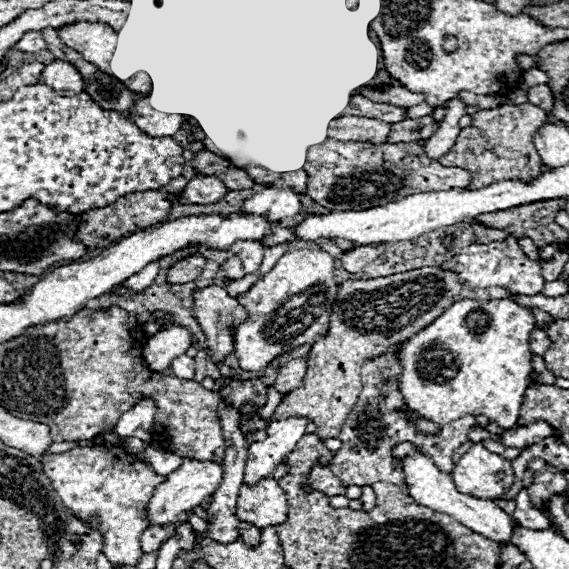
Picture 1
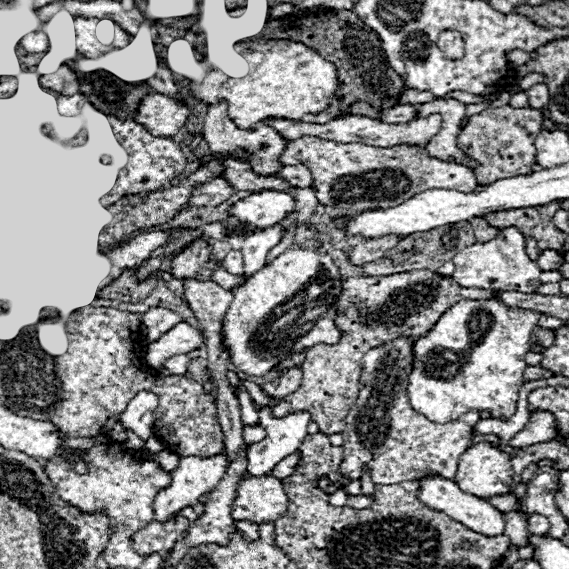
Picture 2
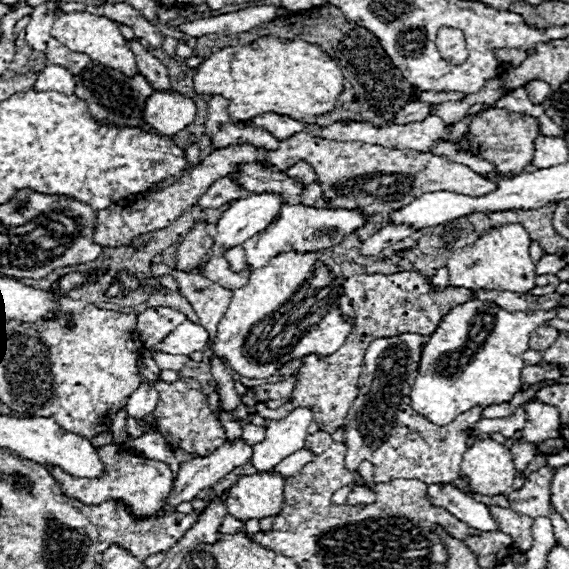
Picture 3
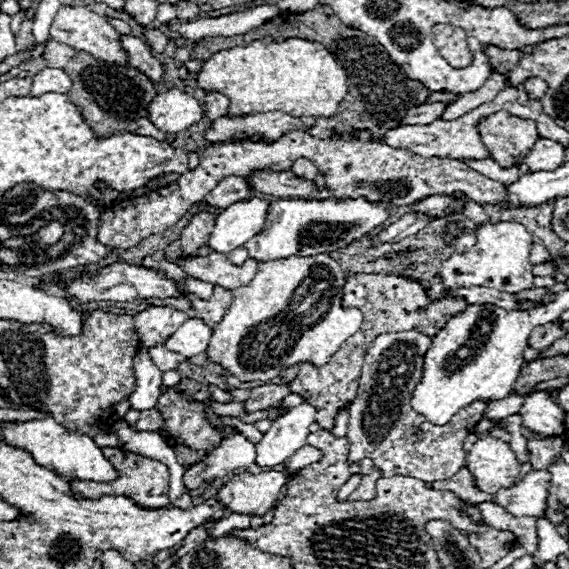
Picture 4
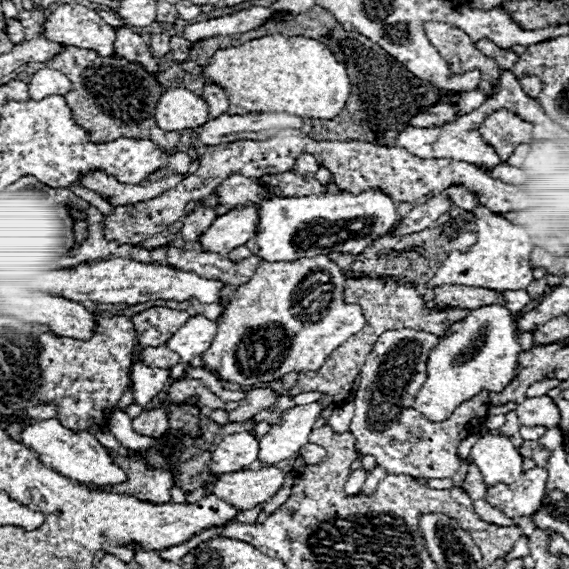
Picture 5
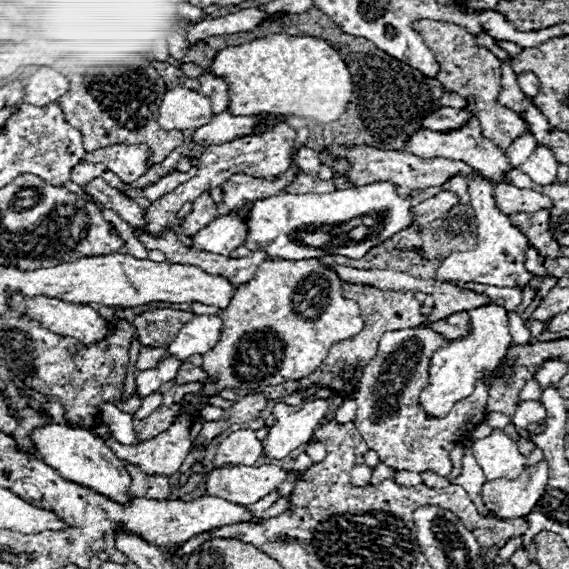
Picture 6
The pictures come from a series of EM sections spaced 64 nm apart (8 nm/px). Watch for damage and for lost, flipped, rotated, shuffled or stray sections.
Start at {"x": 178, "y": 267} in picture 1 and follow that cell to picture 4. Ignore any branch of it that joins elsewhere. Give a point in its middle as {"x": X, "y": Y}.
{"x": 195, "y": 236}

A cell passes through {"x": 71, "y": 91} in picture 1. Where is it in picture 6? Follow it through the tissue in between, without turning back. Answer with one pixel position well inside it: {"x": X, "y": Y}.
{"x": 45, "y": 86}

